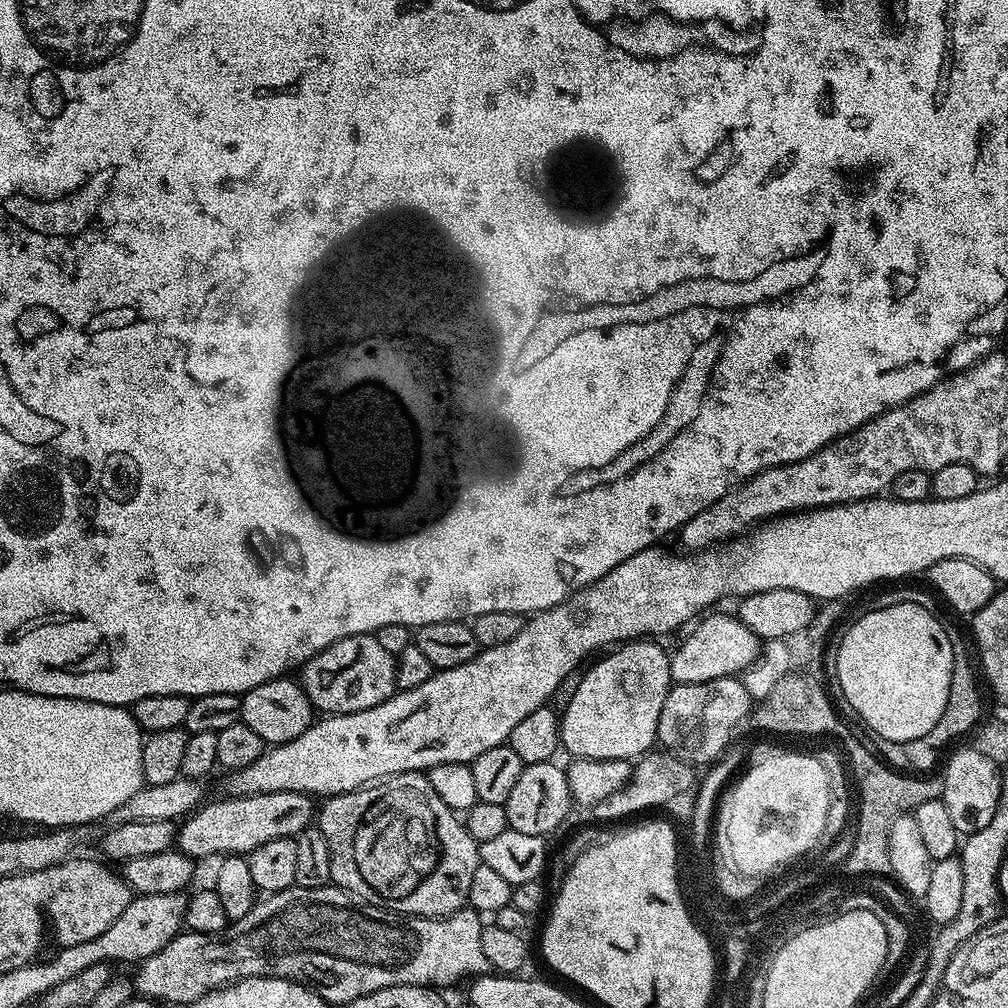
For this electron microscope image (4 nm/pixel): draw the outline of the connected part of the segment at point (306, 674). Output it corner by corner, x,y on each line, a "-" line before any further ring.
372,634
342,638
326,646
304,664
298,680
313,708
324,714
370,710
398,691
396,658
386,654

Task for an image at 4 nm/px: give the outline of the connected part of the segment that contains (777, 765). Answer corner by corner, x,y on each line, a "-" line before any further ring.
777,750
774,753
764,752
760,754
760,757
745,770
744,777
742,777
736,785
733,783
731,786
723,789
722,795
719,797
718,807
715,809
714,848
724,859
725,865
727,865
731,871
733,868
734,871
741,872
744,876
749,876
748,878
755,878
757,876
764,876
766,870
772,870
775,865
787,859
787,856
797,856
803,852
809,852
810,841
816,840
817,826
830,824
829,817
823,814
828,808
828,796
826,794
828,781
830,781
830,775
815,755
807,756
804,752
783,752
783,750

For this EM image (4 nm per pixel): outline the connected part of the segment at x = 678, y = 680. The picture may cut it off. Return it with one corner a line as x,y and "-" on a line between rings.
705,615
695,625
697,628
677,646
676,653
671,653
672,679
676,684
697,684
716,680
719,676
743,674
749,664
760,655
760,637
755,636
735,615
707,616

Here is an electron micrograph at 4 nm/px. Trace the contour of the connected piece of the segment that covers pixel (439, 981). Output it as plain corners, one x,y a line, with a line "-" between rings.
295,886
265,895
264,900
256,900
253,906
241,920
235,921
227,930
220,933
219,937
213,937
197,932
181,931
179,936
175,936
158,954
150,958
139,961
135,965
136,980
134,979
134,988
143,999
159,1002
164,1004
184,1004
190,1006
198,998
202,998
207,992
213,992
215,988
223,988
226,984
234,984
238,980
245,980
251,976
273,976
279,980
292,980
295,984
303,984
304,987
312,989
322,997
329,1006
346,1006
366,994
374,994
383,988
390,986
418,986
419,988
433,988
436,990
445,990
451,984
456,984
459,980
463,982
471,981
473,978
483,976
489,971
486,962
486,954
482,954
482,920
477,913
471,910
461,910
450,914
433,918
431,916
405,916
399,912
391,912
388,908
379,908
377,904
371,904
359,898
352,892
345,892
343,888
335,886
325,886
323,888
297,888

